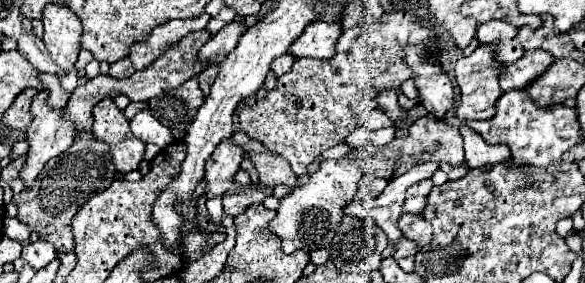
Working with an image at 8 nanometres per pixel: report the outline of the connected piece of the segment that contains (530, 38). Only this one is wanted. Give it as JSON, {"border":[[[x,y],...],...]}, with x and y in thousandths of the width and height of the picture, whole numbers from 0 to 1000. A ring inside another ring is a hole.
{"border":[[[935,64],[935,71],[928,78],[928,92],[918,99],[918,106],[891,99],[891,106],[887,106],[887,141],[891,141],[894,170],[925,170],[925,148],[932,148],[932,120],[945,127],[942,64]]]}

